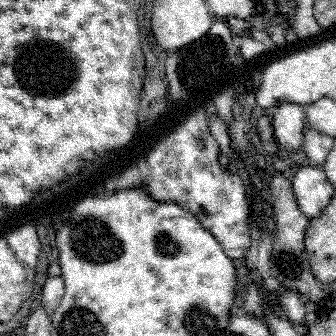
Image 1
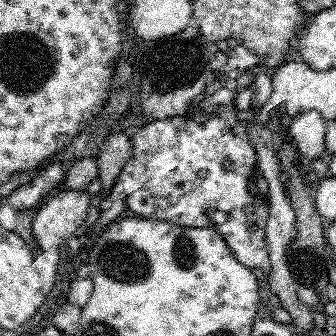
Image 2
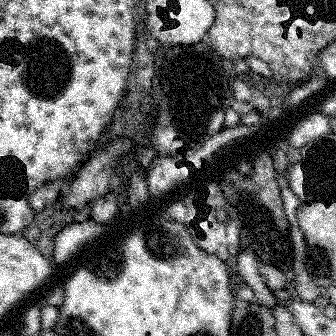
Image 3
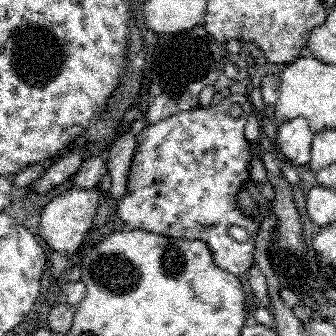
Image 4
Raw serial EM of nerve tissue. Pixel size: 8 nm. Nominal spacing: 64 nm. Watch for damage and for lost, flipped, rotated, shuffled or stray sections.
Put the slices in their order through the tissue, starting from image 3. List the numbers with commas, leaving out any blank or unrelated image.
3, 4, 2, 1

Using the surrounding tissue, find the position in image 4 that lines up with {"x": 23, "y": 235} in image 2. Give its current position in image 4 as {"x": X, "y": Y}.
{"x": 35, "y": 227}

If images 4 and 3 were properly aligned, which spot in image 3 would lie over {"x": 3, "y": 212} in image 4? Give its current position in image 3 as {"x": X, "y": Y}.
{"x": 18, "y": 232}

